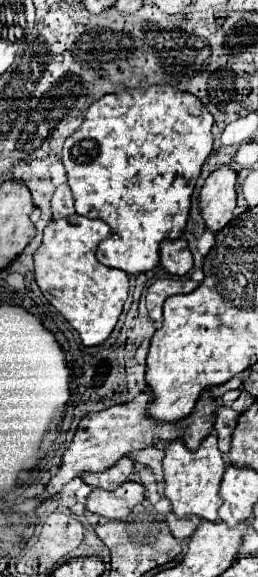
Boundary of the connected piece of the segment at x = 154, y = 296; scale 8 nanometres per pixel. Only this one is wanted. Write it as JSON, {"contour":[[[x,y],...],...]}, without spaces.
{"contour":[[[182,277],[182,279],[160,279],[160,281],[152,283],[148,287],[148,293],[146,293],[146,309],[148,309],[148,315],[156,323],[160,323],[162,321],[162,303],[170,295],[192,293],[196,287],[198,287],[198,281],[192,281],[188,277]]]}

